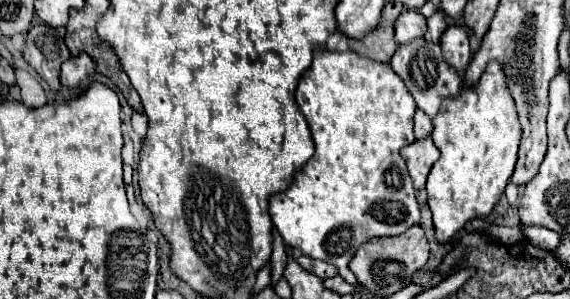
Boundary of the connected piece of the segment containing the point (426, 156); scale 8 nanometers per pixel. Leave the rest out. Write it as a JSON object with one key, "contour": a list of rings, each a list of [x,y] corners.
{"contour":[[[426,136],[422,140],[416,140],[414,144],[402,148],[400,154],[408,164],[408,172],[410,172],[410,178],[414,182],[414,188],[422,190],[426,184],[426,176],[428,176],[432,164],[438,160],[438,154],[440,154],[438,148],[434,146],[432,138]]]}

